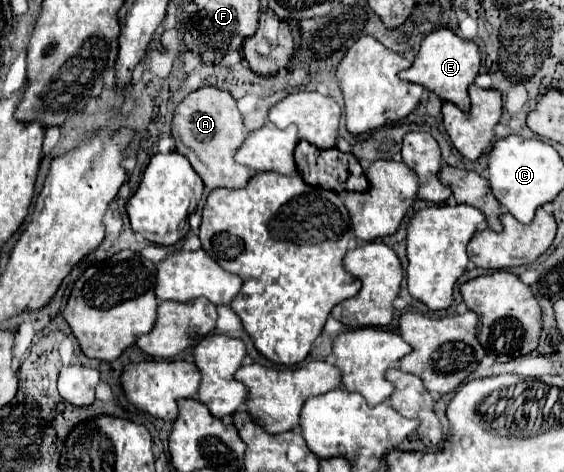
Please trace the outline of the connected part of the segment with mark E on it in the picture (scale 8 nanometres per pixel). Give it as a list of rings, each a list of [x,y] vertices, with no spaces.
[[[442,27],[442,29],[436,29],[436,31],[428,33],[422,39],[420,51],[416,53],[416,59],[414,59],[412,67],[406,69],[406,71],[400,71],[398,77],[430,89],[442,101],[452,101],[460,109],[468,109],[470,107],[468,87],[474,83],[474,77],[478,75],[478,69],[480,69],[478,45],[474,41],[464,41],[454,31]]]

